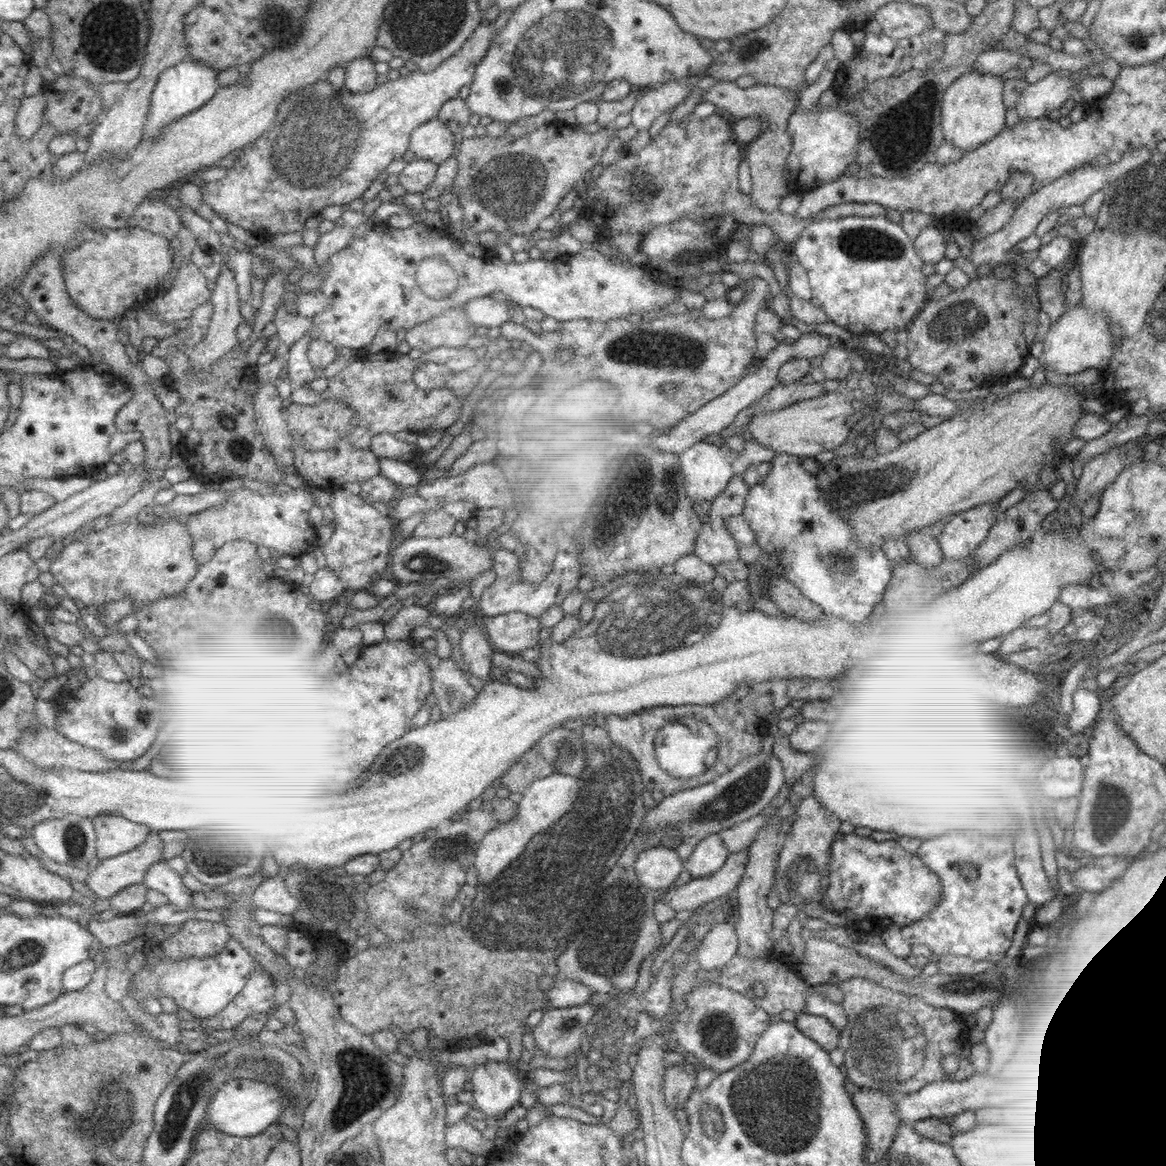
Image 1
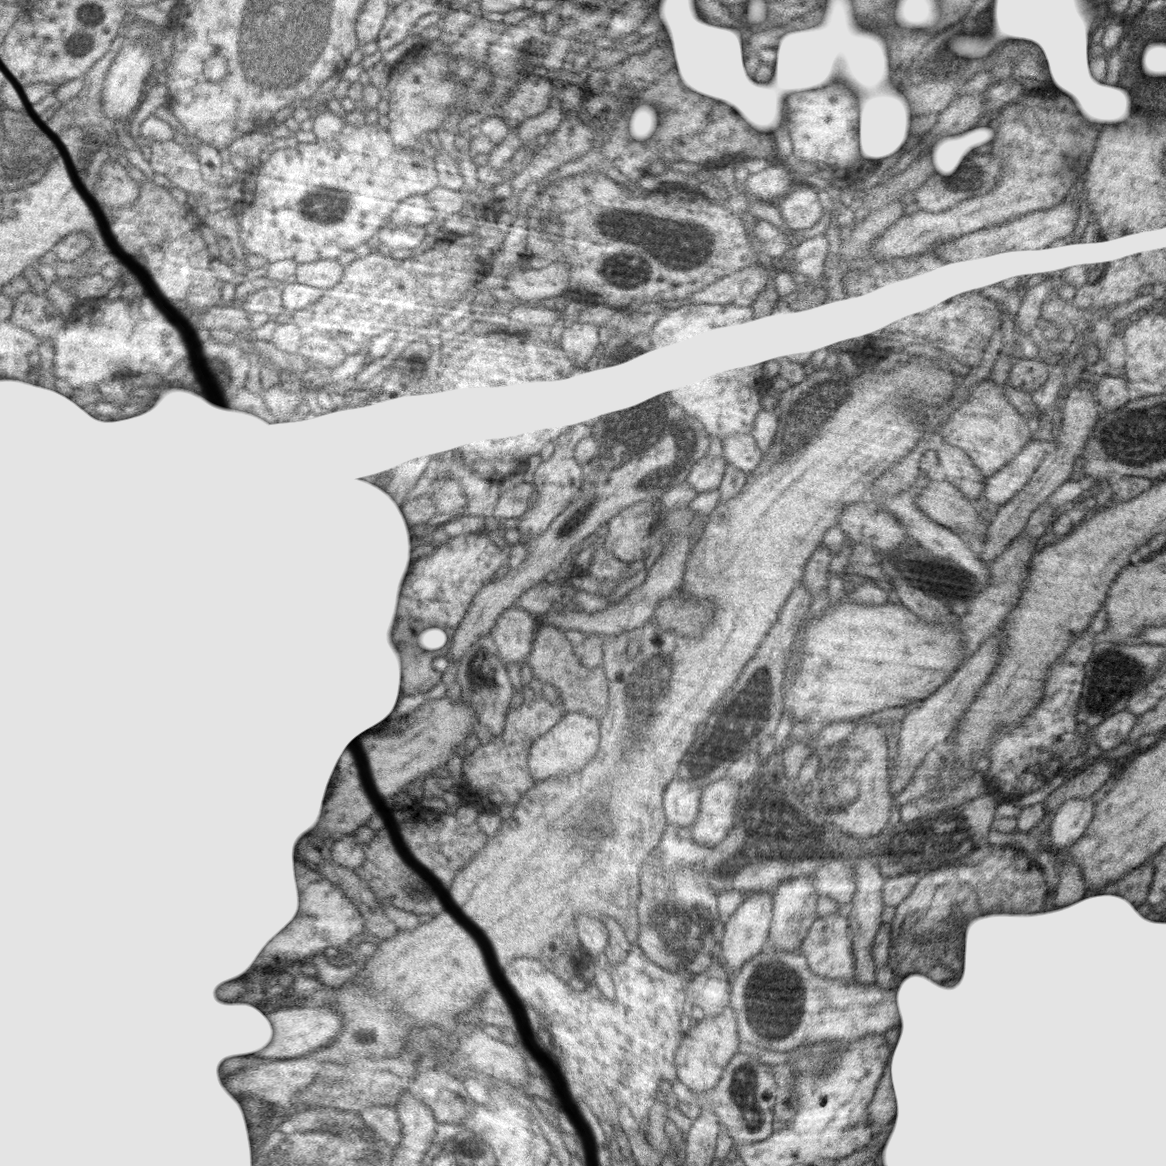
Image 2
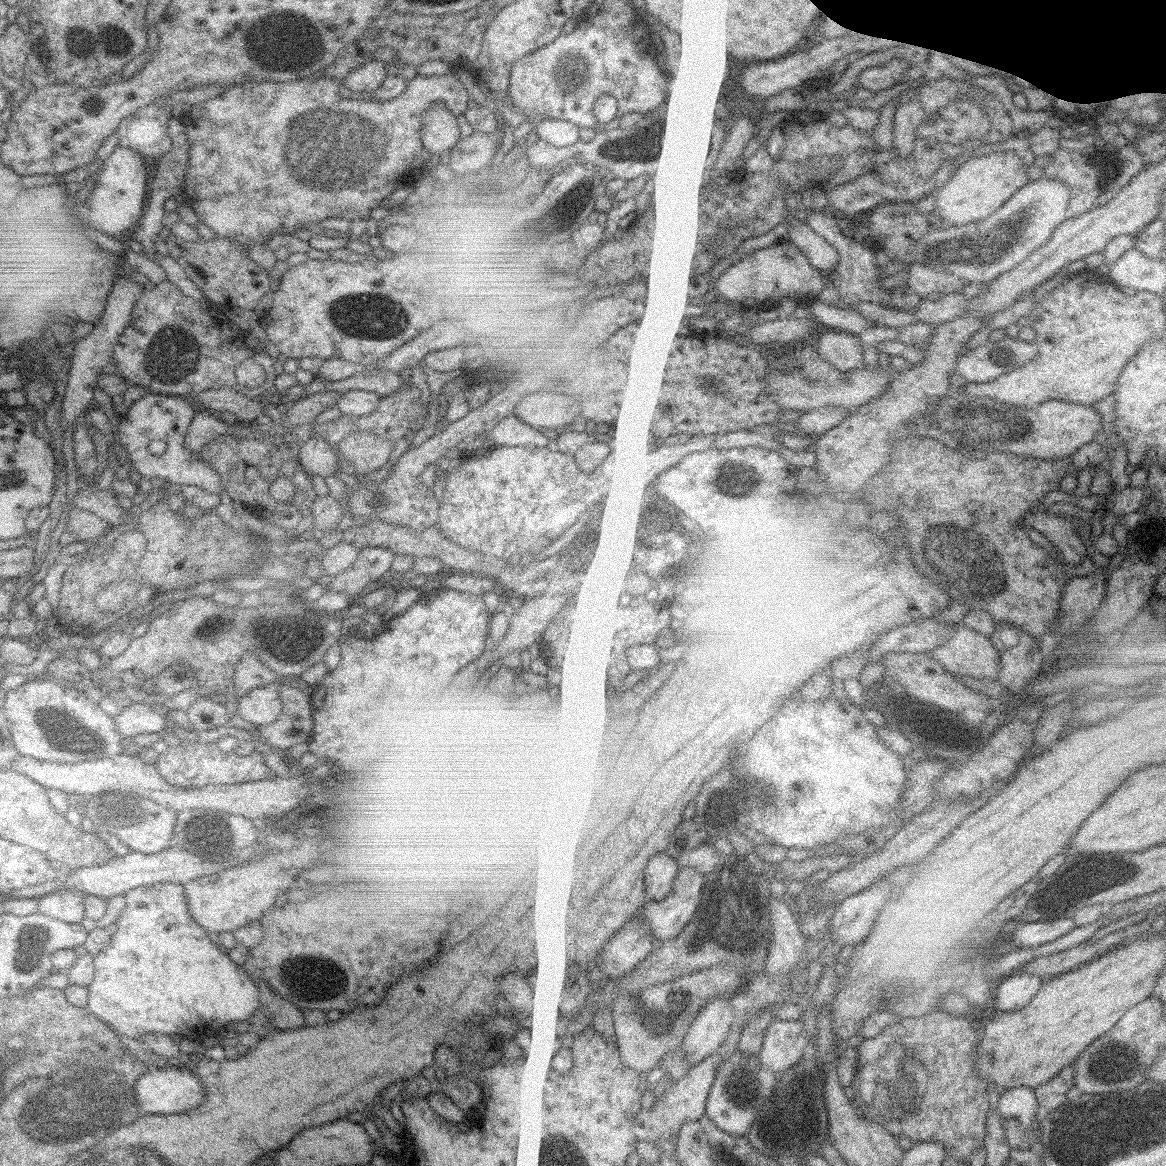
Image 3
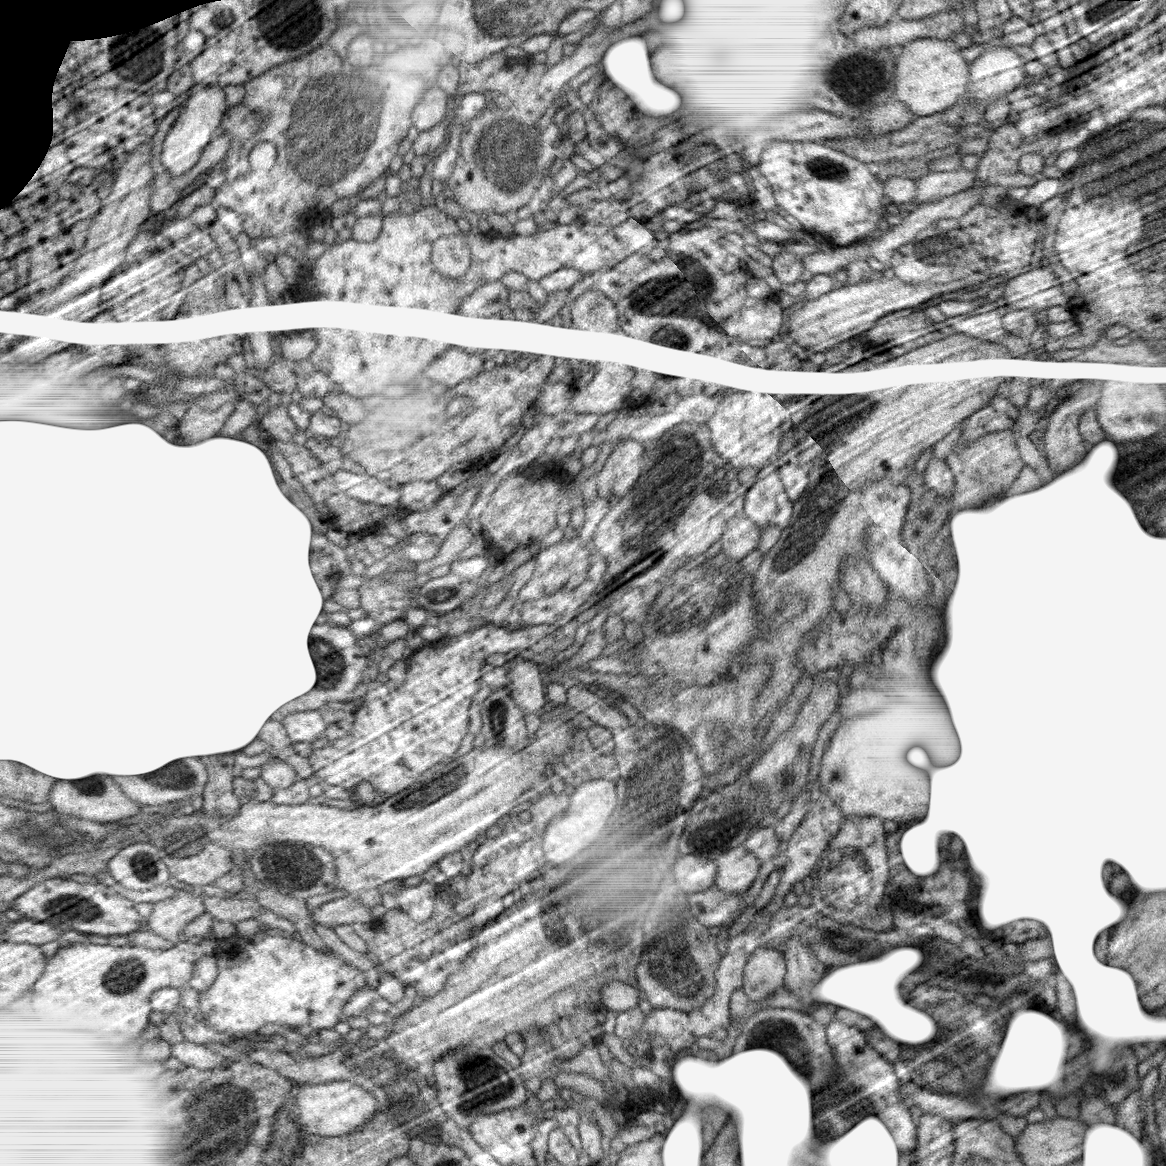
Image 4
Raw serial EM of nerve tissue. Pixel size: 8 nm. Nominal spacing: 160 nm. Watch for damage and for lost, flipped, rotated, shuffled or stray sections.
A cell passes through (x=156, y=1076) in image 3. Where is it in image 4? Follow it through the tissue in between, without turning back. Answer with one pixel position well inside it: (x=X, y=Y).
(x=335, y=1109)

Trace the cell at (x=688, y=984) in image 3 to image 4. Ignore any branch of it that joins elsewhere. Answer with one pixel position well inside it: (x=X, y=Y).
(x=679, y=958)

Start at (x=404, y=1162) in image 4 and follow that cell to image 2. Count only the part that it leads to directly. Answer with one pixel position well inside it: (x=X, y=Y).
(x=418, y=1123)

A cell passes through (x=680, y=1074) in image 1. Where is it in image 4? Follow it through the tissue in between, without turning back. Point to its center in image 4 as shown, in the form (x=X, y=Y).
(x=724, y=1154)

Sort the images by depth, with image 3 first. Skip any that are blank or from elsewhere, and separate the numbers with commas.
3, 2, 4, 1

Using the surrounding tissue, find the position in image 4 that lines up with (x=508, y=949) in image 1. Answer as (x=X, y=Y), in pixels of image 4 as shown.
(x=580, y=954)

